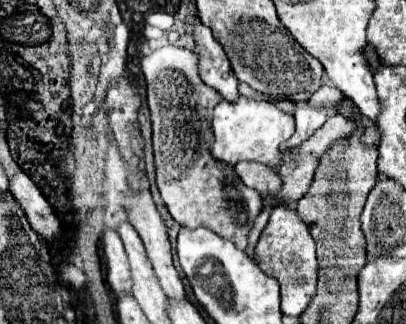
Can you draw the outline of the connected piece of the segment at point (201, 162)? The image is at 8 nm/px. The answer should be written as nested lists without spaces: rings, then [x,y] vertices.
[[[185,47],[145,49],[141,69],[147,81],[147,105],[153,123],[157,187],[171,217],[189,229],[207,227],[245,251],[247,237],[263,209],[263,197],[239,179],[233,165],[215,161],[209,153],[215,141],[211,115],[221,95],[201,81],[199,57]]]

